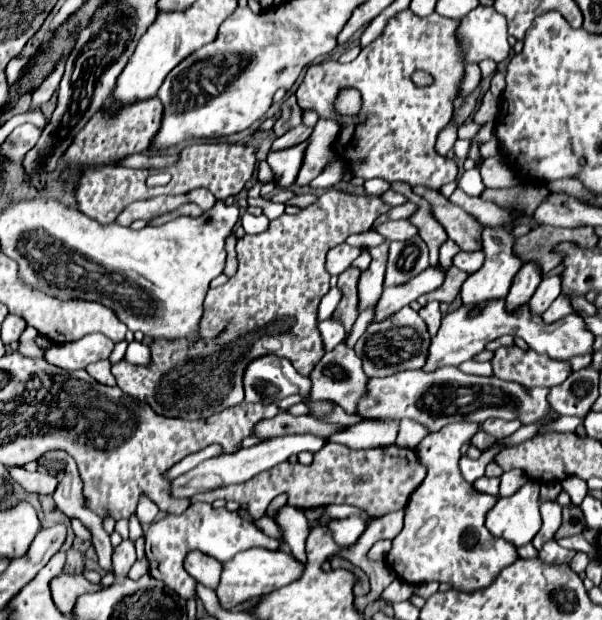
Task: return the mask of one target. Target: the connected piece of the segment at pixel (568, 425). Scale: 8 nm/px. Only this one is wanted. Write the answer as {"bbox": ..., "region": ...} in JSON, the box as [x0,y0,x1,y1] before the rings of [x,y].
{"bbox":[539,416,583,434],"region":[[[561,416],[558,421],[555,421],[549,425],[543,426],[539,431],[539,434],[547,432],[572,432],[575,431],[577,426],[582,422],[583,419],[570,416]]]}

